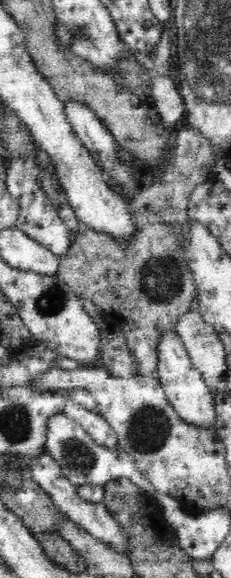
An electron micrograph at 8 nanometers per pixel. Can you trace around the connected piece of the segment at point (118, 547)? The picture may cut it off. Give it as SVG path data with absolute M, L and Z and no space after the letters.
M47 452L38 458L23 458L26 465L32 471L34 481L38 483L40 489L48 494L48 497L54 501L54 504L65 514L74 524L86 529L94 538L108 544L115 552L119 554L128 554L128 536L121 529L118 521L109 513L109 510L100 502L90 502L79 497L77 488L72 486L70 480L62 475L60 465Z

